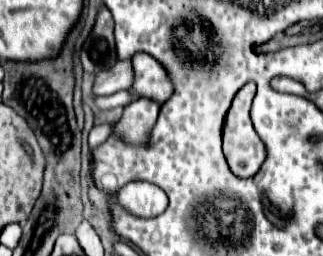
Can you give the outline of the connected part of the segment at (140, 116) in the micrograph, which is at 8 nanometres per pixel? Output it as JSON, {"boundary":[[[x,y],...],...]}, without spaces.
{"boundary":[[[132,100],[128,106],[124,106],[124,114],[114,126],[112,134],[132,146],[146,146],[158,120],[158,110],[160,106],[152,100]]]}

